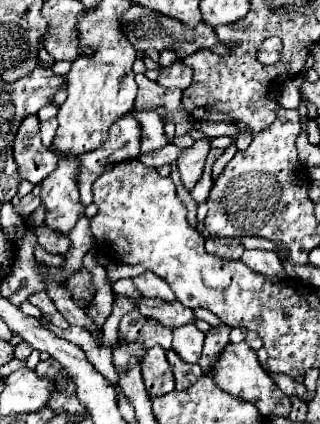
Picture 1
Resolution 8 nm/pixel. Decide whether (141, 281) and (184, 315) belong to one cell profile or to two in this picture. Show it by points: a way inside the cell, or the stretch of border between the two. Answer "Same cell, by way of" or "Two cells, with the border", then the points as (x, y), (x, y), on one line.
Two cells, with the border (143, 296), (152, 299), (163, 299), (164, 301), (169, 302), (176, 302), (177, 300)

